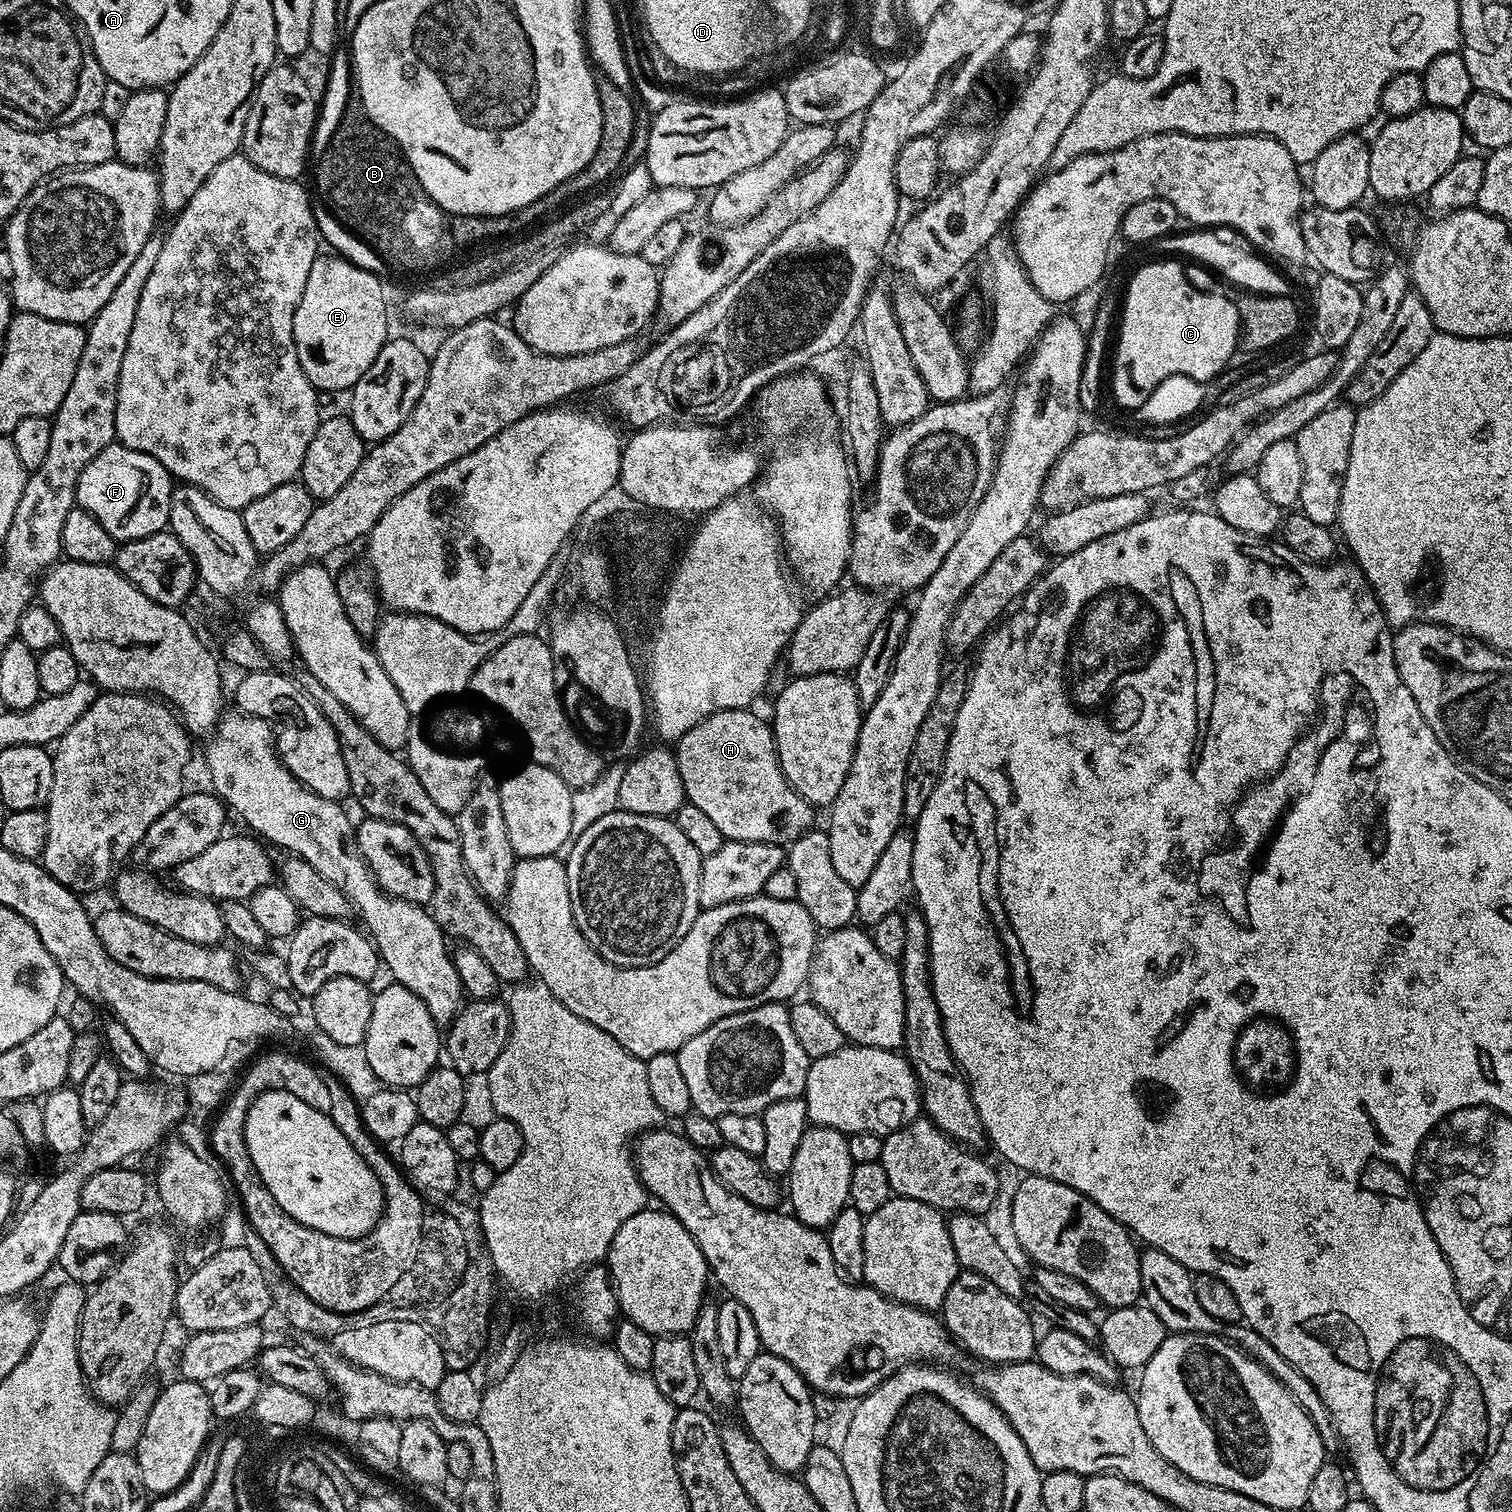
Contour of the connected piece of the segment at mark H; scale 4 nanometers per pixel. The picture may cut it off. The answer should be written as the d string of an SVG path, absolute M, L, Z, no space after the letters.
M748 708L722 710L710 714L698 726L686 730L682 738L675 741L674 751L678 770L682 774L682 786L687 803L698 806L722 830L725 841L743 840L746 843L770 843L787 846L802 833L813 827L813 805L803 800L788 785L788 779L780 769L776 753L776 740L772 736L772 725L767 719L755 716Z

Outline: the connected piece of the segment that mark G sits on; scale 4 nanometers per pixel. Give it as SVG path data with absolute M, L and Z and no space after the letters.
M232 710L229 716L228 713L221 715L214 729L214 735L208 742L208 776L212 779L211 787L215 795L219 796L231 811L233 808L253 828L251 831L257 837L263 838L269 845L277 844L280 848L289 848L292 851L289 853L293 857L305 860L307 864L314 866L314 870L318 870L318 874L322 874L322 878L334 882L334 886L338 886L338 890L342 890L342 894L346 894L346 898L352 903L355 915L357 917L360 915L364 919L363 927L375 944L383 967L392 971L391 979L406 990L418 994L418 998L422 998L426 1010L430 1010L438 1026L451 1025L462 1007L462 989L458 970L455 969L455 962L450 955L446 933L442 931L439 922L427 907L411 904L408 900L399 900L396 896L390 896L382 891L372 876L364 855L360 852L354 831L354 820L352 824L351 818L344 813L345 805L311 792L281 762L276 754L274 728L269 721L239 710Z

